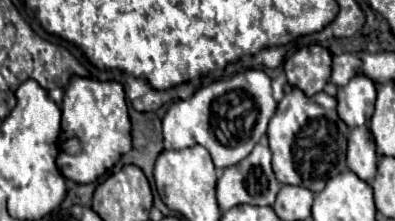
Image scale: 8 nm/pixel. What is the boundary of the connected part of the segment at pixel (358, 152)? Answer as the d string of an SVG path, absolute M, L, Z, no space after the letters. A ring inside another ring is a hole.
M366 125L350 131L346 165L348 165L350 171L354 171L366 183L370 183L374 179L376 165L378 165L378 155L376 155L374 141L372 141Z

